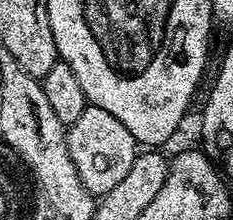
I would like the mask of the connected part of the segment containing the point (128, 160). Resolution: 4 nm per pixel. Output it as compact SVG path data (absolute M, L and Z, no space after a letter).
M88 104L87 109L81 111L81 119L67 129L67 146L81 183L93 195L113 191L129 167L133 167L137 156L137 143L133 135L129 135L125 123L121 123L121 119L113 119L109 111L101 111L101 107L93 104Z

